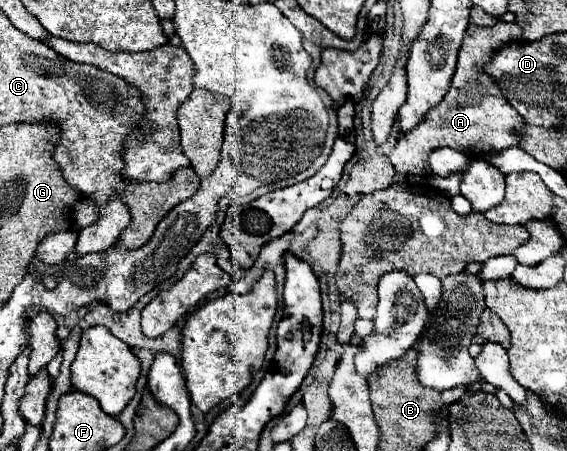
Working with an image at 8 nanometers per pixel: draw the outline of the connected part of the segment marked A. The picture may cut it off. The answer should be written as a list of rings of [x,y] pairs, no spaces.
[[[499,20],[491,28],[479,28],[473,24],[467,28],[449,92],[433,110],[423,116],[423,120],[413,130],[401,132],[397,136],[397,144],[391,150],[389,160],[399,174],[427,178],[431,174],[427,158],[435,148],[441,146],[465,152],[471,160],[481,158],[485,150],[505,150],[517,146],[515,130],[523,124],[523,118],[519,118],[519,114],[515,114],[515,108],[507,104],[507,100],[499,92],[499,86],[495,86],[495,80],[483,72],[487,58],[491,58],[497,48],[513,40],[519,40],[519,28],[503,20]]]

